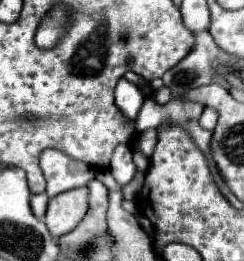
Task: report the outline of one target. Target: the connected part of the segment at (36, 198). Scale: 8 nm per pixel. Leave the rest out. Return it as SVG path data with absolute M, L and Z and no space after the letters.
M33 194L31 196L31 208L33 208L33 214L39 216L39 220L43 220L45 212L47 212L47 202L49 198L45 194Z

